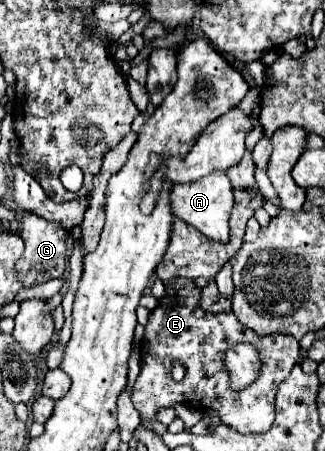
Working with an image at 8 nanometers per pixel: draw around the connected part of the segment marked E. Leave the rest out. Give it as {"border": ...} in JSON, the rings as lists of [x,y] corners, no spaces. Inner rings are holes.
{"border":[[[179,280],[173,288],[167,288],[165,298],[159,300],[157,308],[151,312],[141,340],[141,372],[131,394],[133,406],[139,410],[141,420],[155,420],[159,408],[179,402],[197,412],[219,412],[223,424],[237,432],[267,432],[273,424],[277,388],[299,360],[299,342],[283,334],[259,338],[259,334],[247,330],[233,312],[209,314],[199,308],[199,294],[201,290],[193,280]],[[237,342],[251,342],[261,348],[263,362],[259,378],[243,392],[229,390],[229,378],[223,366],[223,352]],[[173,360],[179,360],[185,366],[185,378],[181,382],[173,382],[171,378]]]}

